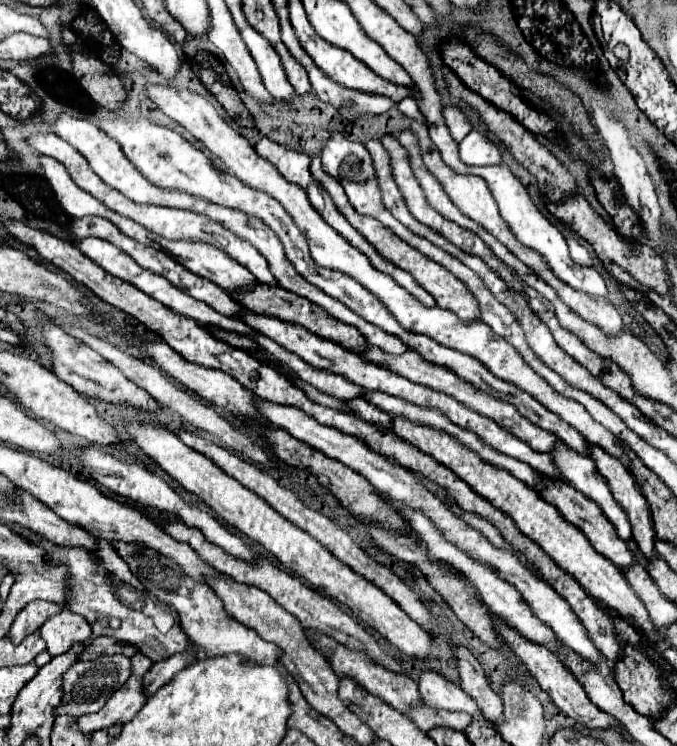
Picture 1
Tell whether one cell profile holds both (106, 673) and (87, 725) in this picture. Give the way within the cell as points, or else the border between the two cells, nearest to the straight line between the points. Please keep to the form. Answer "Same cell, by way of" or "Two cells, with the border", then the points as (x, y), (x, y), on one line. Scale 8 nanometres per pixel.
Two cells, with the border (77, 719), (80, 716), (84, 716), (84, 714), (99, 712), (112, 697), (112, 694), (124, 686), (128, 678), (133, 675)

